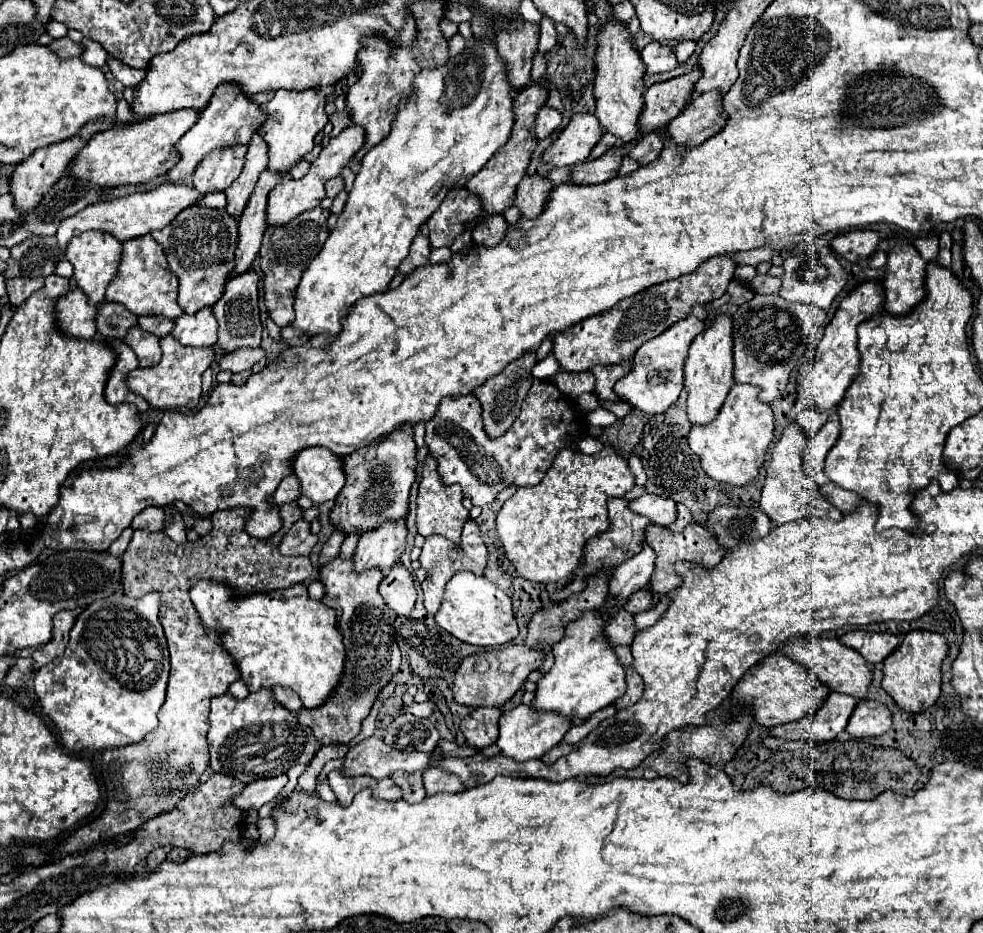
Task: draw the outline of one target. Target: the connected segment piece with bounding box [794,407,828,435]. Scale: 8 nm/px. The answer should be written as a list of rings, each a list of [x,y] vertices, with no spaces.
[[[808,407],[808,409],[806,409],[806,411],[802,411],[800,415],[796,415],[794,423],[796,423],[796,425],[800,425],[800,429],[802,429],[804,433],[812,435],[812,433],[816,433],[816,431],[826,423],[826,419],[828,419],[828,415],[818,415],[818,411],[816,411],[816,409]]]

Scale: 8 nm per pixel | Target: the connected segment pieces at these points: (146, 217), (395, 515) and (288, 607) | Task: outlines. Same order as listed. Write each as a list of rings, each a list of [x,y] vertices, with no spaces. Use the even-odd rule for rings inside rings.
[[[164,183],[148,193],[134,193],[134,195],[128,195],[128,197],[122,197],[122,199],[112,199],[108,203],[94,203],[94,205],[88,205],[84,207],[80,213],[64,219],[58,227],[58,233],[56,233],[56,239],[58,239],[58,245],[60,245],[60,259],[65,258],[66,245],[72,237],[76,235],[82,235],[86,231],[104,231],[104,233],[110,233],[114,235],[116,239],[120,241],[126,241],[126,239],[134,239],[134,237],[140,237],[140,235],[146,235],[154,229],[162,229],[166,227],[182,209],[194,205],[198,199],[202,199],[204,195],[200,195],[194,187],[186,187],[186,185],[174,185],[174,183]]]
[[[400,425],[390,435],[372,441],[360,451],[342,457],[346,485],[330,511],[330,523],[336,531],[372,531],[384,521],[404,519],[408,513],[410,487],[416,479],[416,443],[412,425]]]
[[[202,579],[194,587],[190,587],[190,599],[202,619],[202,625],[208,631],[220,635],[220,643],[234,659],[240,671],[240,679],[246,683],[248,691],[258,691],[262,687],[274,685],[290,687],[294,693],[298,693],[304,707],[308,709],[318,707],[332,693],[332,687],[338,683],[340,671],[344,667],[342,635],[336,633],[334,611],[318,601],[314,603],[308,597],[306,585],[292,585],[286,589],[252,595],[234,595],[234,591],[228,589],[226,581]]]

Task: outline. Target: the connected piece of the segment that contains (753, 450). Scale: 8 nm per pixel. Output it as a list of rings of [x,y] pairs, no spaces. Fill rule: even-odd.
[[[732,385],[718,417],[704,427],[690,429],[690,449],[700,457],[702,469],[716,481],[746,487],[760,473],[766,449],[774,437],[774,415],[770,405],[756,401],[758,391],[752,385]]]

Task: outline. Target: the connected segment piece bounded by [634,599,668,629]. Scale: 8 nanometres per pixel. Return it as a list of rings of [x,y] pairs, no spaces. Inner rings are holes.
[[[662,599],[654,609],[648,609],[648,611],[644,611],[644,613],[634,615],[634,625],[636,625],[638,629],[644,629],[644,627],[654,625],[654,623],[660,619],[660,615],[662,615],[662,611],[664,611],[666,607],[668,607],[668,601]]]

